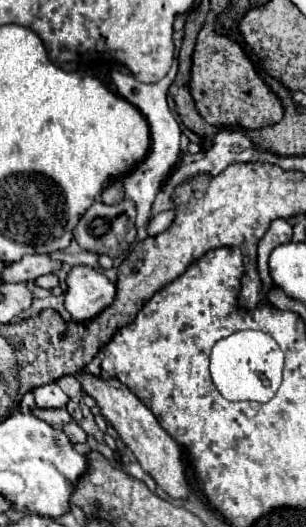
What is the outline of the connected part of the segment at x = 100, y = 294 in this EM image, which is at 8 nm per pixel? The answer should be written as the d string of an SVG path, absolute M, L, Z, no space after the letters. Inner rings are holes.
M74 265L66 277L66 285L66 309L80 323L96 317L116 295L114 283L88 265Z

